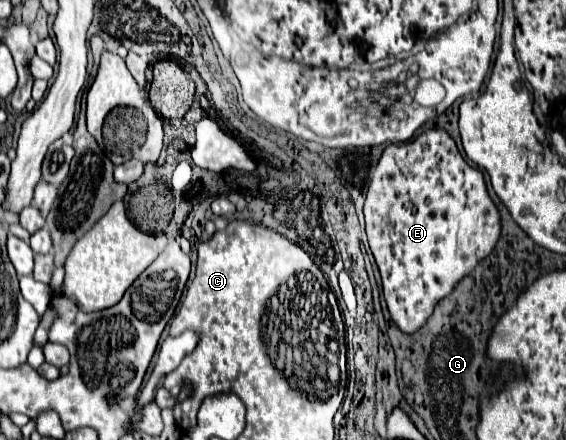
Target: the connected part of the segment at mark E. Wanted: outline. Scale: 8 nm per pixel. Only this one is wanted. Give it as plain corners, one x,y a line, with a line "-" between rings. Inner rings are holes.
441,128
425,130
411,142
391,144
383,150
367,190
363,214
369,246
383,280
383,296
393,322
403,334
419,332
431,318
435,304
447,298
495,250
501,236
499,210
487,194
483,172
465,162
455,140

